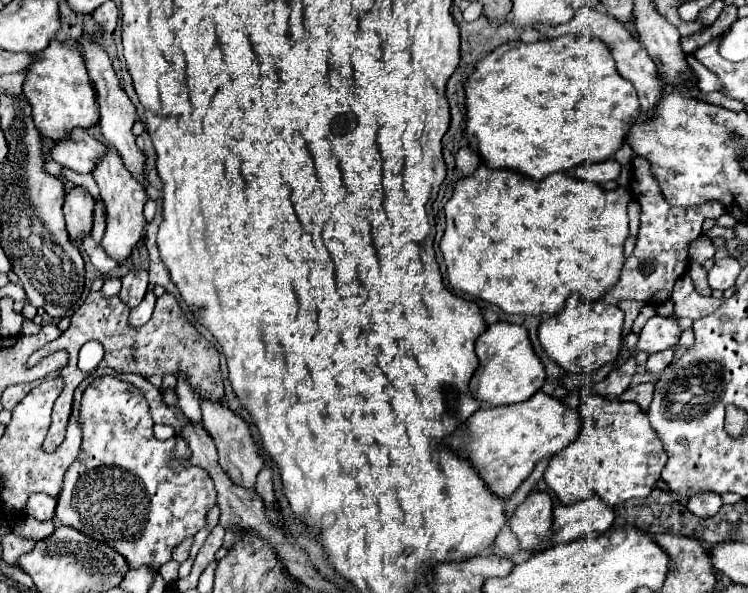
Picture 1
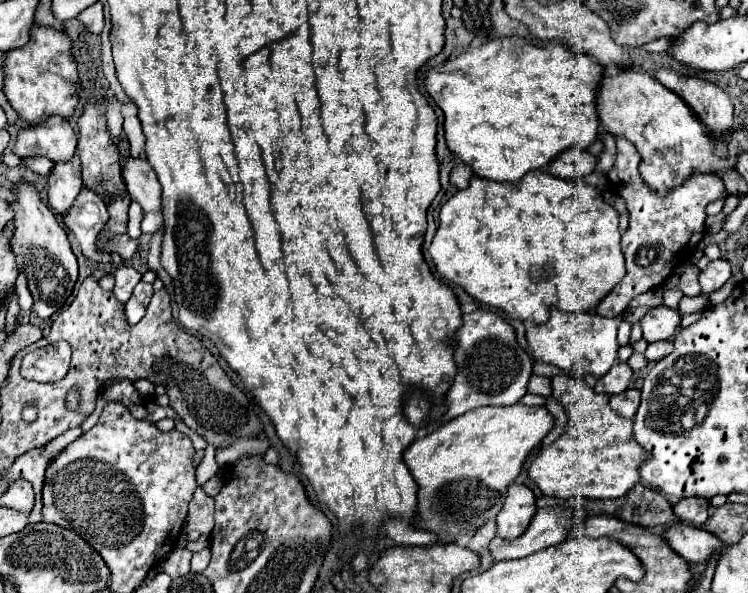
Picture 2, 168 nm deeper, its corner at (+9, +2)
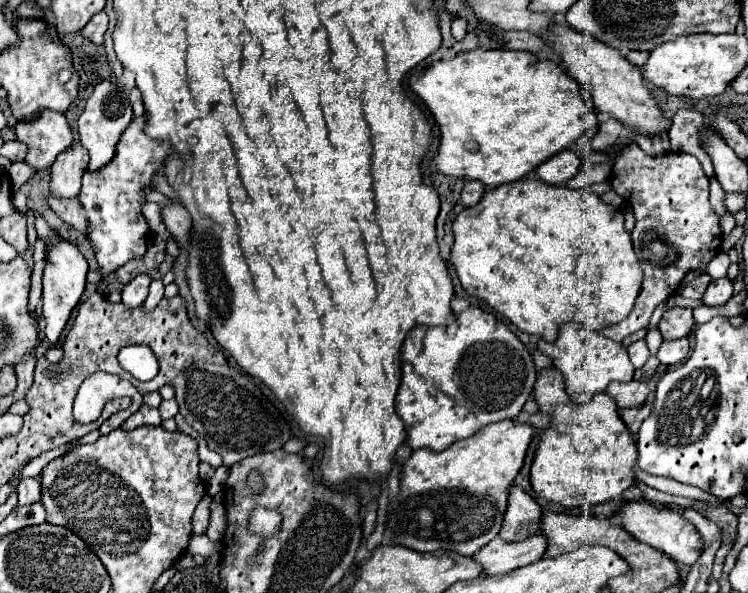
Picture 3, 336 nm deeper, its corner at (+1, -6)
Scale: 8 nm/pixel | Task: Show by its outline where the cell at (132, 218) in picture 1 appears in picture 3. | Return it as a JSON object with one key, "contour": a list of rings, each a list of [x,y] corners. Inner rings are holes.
{"contour":[[[104,80],[96,84],[92,96],[86,102],[86,108],[78,120],[78,132],[80,132],[80,144],[90,154],[90,172],[96,172],[98,168],[104,168],[110,164],[116,156],[116,146],[132,122],[132,106],[128,102],[128,90],[122,84],[114,84],[110,80]]]}

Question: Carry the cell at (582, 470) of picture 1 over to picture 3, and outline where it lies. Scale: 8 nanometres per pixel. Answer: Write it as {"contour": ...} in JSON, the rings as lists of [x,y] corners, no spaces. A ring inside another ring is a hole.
{"contour":[[[550,368],[538,374],[534,398],[542,412],[552,414],[552,426],[542,434],[530,470],[530,482],[538,496],[564,508],[580,508],[618,500],[624,490],[634,486],[636,442],[610,396],[600,392],[588,404],[576,404],[564,390],[564,376]]]}

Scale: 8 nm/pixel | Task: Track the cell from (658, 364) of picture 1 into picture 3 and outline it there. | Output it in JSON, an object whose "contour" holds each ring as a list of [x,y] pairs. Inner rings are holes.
{"contour":[[[688,338],[674,340],[674,342],[662,342],[662,346],[658,348],[656,356],[658,356],[658,360],[664,366],[676,366],[676,364],[680,364],[688,356],[688,350],[690,350]]]}

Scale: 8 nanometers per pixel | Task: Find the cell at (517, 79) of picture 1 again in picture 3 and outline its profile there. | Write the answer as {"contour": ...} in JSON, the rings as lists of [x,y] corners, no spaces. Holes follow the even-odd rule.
{"contour":[[[470,50],[450,60],[438,60],[428,70],[410,76],[410,88],[430,108],[440,126],[440,150],[434,158],[438,172],[466,180],[480,180],[486,186],[516,182],[534,172],[538,166],[536,176],[546,180],[546,184],[566,184],[580,172],[582,166],[580,156],[568,148],[576,144],[580,136],[586,134],[588,140],[592,140],[598,132],[596,114],[584,98],[580,82],[562,70],[560,64],[554,64],[552,60],[538,60],[532,52]]]}

